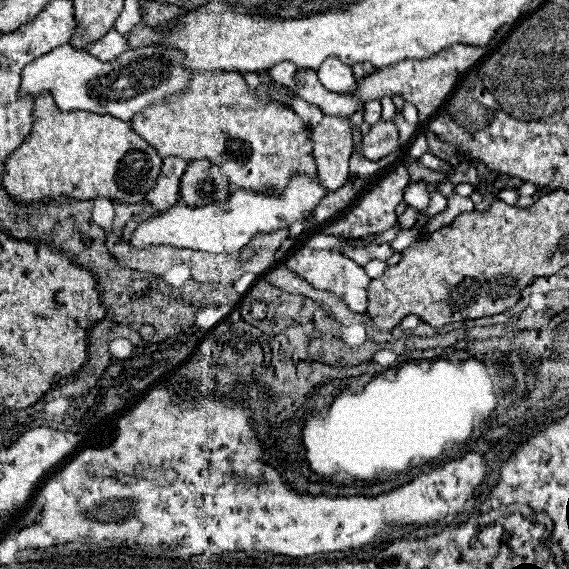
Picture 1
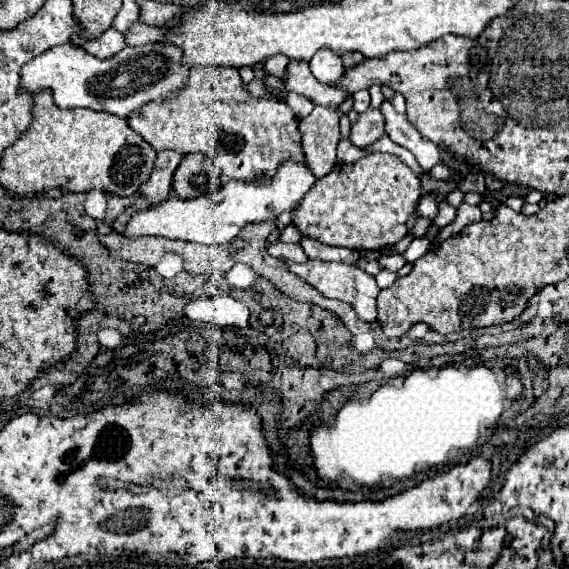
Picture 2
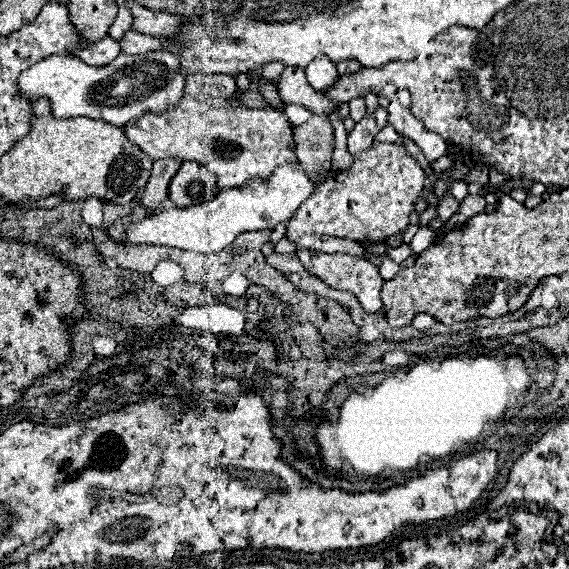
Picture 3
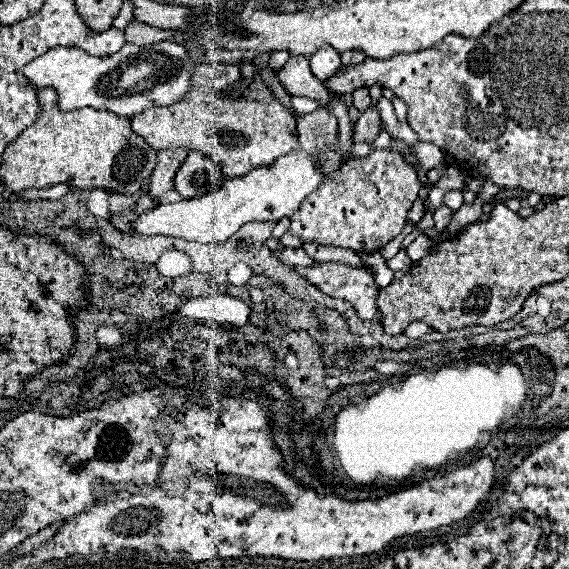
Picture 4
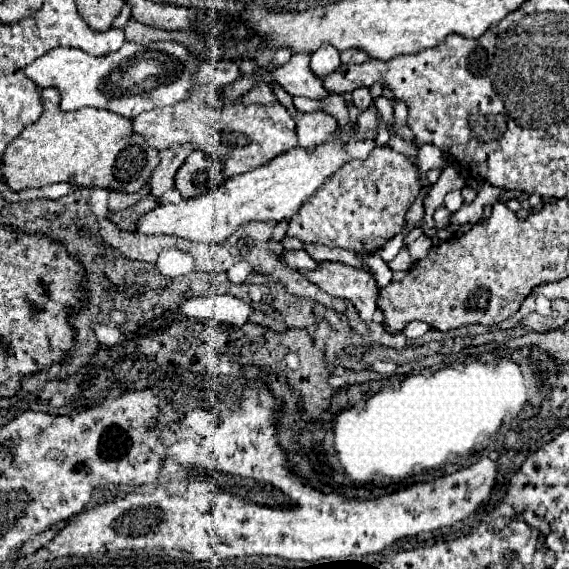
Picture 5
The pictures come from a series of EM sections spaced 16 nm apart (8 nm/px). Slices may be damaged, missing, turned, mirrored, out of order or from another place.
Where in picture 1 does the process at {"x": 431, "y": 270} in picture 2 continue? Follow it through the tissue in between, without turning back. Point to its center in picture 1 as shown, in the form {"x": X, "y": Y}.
{"x": 478, "y": 267}

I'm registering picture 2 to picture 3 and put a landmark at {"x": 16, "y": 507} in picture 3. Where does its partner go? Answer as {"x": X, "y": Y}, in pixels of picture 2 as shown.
{"x": 20, "y": 498}

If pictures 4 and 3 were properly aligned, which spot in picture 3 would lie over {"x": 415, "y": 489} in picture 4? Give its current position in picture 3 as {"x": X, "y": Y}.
{"x": 419, "y": 480}

